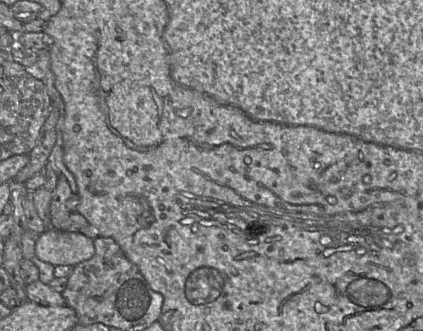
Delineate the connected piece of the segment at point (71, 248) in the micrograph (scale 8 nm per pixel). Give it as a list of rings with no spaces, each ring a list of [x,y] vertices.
[[[47,229],[35,244],[36,257],[53,266],[76,266],[90,259],[94,253],[93,239],[80,232]]]

